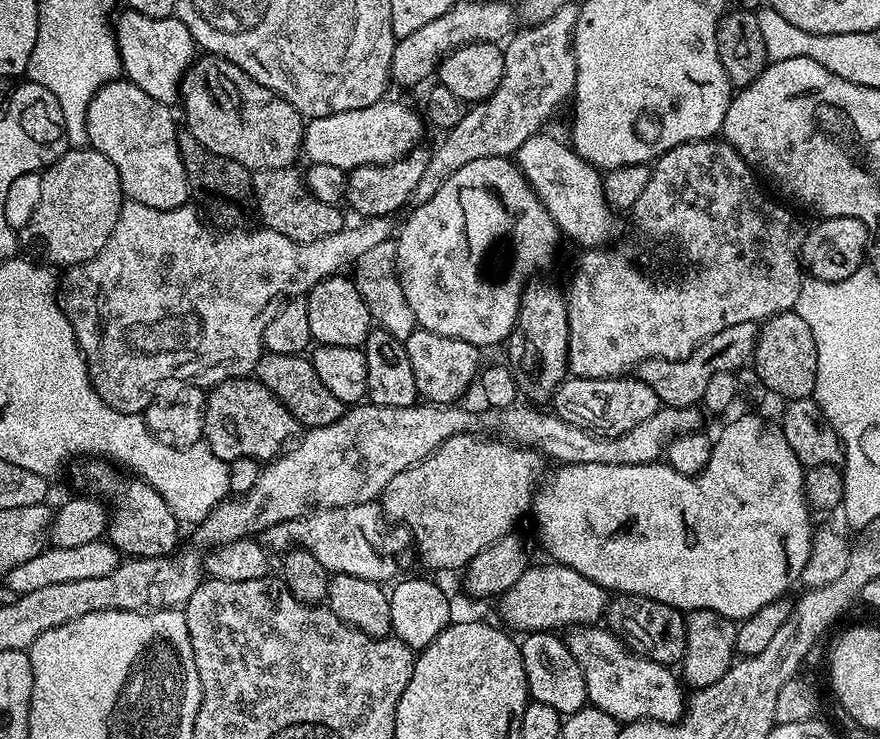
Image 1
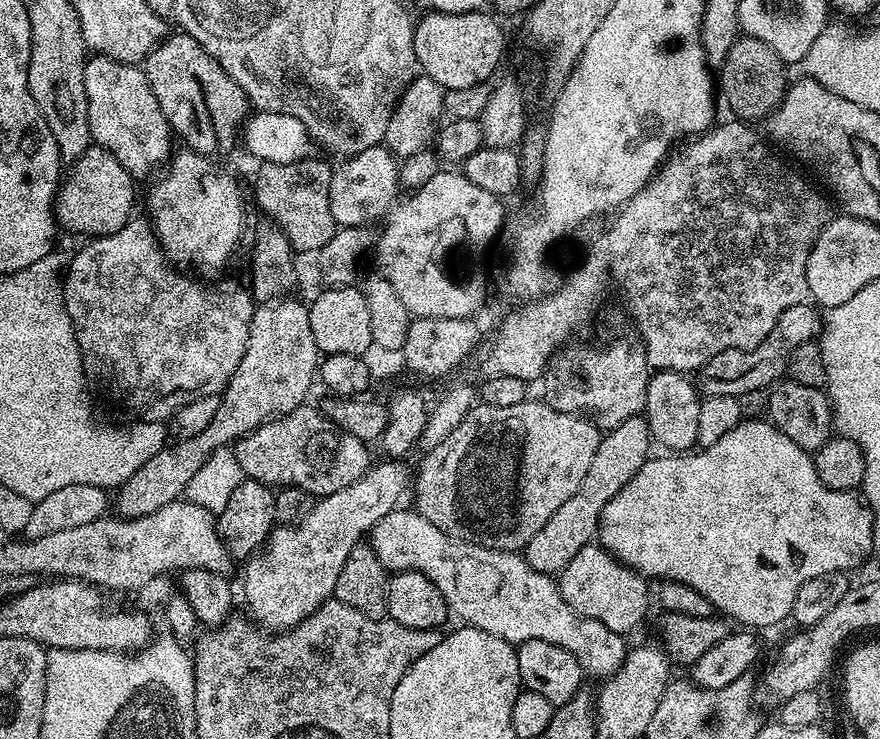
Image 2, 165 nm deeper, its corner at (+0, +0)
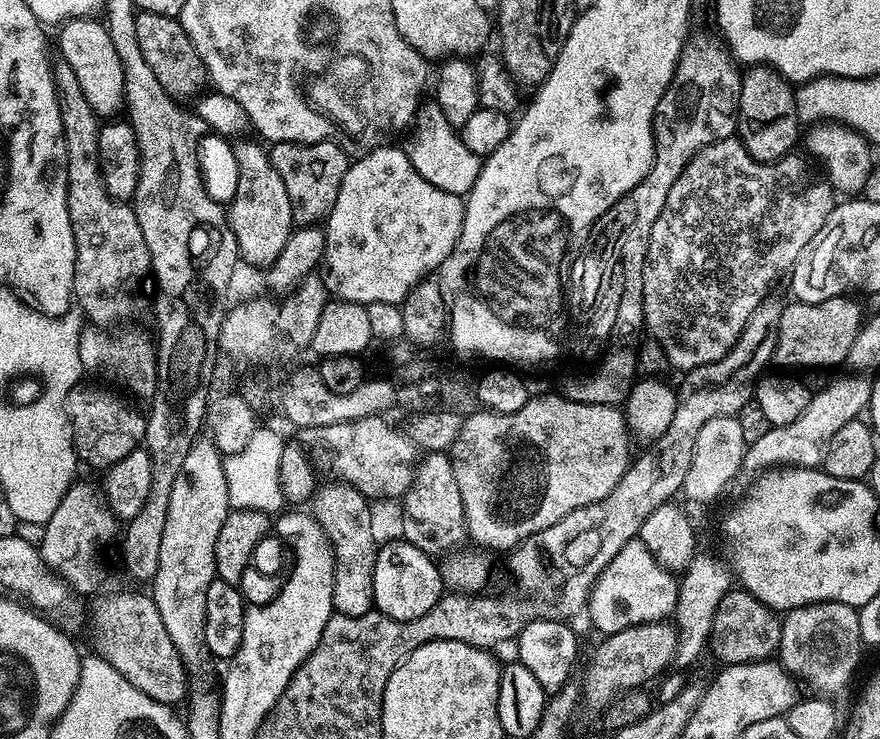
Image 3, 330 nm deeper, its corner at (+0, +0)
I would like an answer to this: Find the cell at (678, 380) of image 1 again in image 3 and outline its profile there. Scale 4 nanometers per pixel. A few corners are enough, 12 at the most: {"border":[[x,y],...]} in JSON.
{"border":[[851,295],[780,310],[775,363],[843,365],[862,323]]}

